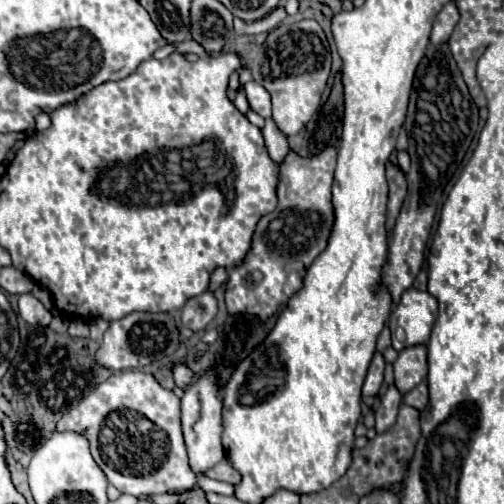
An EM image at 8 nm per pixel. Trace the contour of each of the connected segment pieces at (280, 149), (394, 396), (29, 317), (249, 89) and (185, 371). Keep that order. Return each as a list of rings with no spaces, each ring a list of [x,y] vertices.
[[[272,119],[266,121],[266,125],[262,129],[262,135],[264,135],[264,145],[266,145],[266,151],[270,153],[270,157],[276,163],[282,163],[282,159],[286,157],[286,151],[288,151],[288,139],[286,139],[286,135],[276,129],[276,125],[274,125]]]
[[[390,385],[380,403],[380,409],[376,411],[376,433],[384,433],[394,425],[400,403],[402,403],[402,395],[398,393],[398,389],[394,385]]]
[[[20,295],[18,299],[18,309],[20,315],[26,323],[30,325],[40,325],[40,327],[48,327],[48,323],[52,321],[50,311],[32,295]]]
[[[248,81],[244,85],[244,93],[248,97],[248,103],[250,103],[250,109],[256,111],[258,115],[262,115],[264,119],[270,117],[270,95],[266,93],[266,89],[262,85],[258,85],[256,81]]]
[[[176,365],[174,367],[174,383],[176,383],[176,387],[180,387],[180,389],[186,389],[190,383],[192,383],[192,371],[186,367],[186,365]]]

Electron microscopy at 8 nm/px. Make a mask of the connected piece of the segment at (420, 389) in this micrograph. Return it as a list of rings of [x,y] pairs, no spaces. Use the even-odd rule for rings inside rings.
[[[422,381],[418,387],[414,387],[410,393],[406,393],[404,395],[404,403],[424,411],[428,407],[428,383]]]

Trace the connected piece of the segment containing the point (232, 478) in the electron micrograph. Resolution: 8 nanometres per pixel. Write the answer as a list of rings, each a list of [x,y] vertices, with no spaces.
[[[224,459],[224,461],[220,461],[218,465],[214,465],[212,469],[208,469],[206,471],[206,475],[208,477],[212,477],[212,479],[220,479],[220,481],[226,481],[226,483],[232,483],[232,485],[236,485],[238,483],[238,471],[234,471],[234,467]]]

